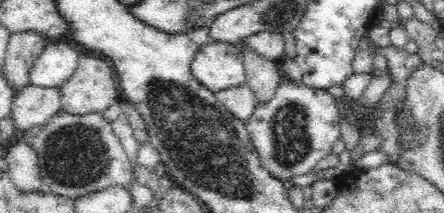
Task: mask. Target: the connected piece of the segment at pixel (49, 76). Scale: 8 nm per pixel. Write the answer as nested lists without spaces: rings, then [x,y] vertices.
[[[51,41],[28,74],[30,85],[59,90],[77,70],[79,58],[78,52],[68,43]]]

